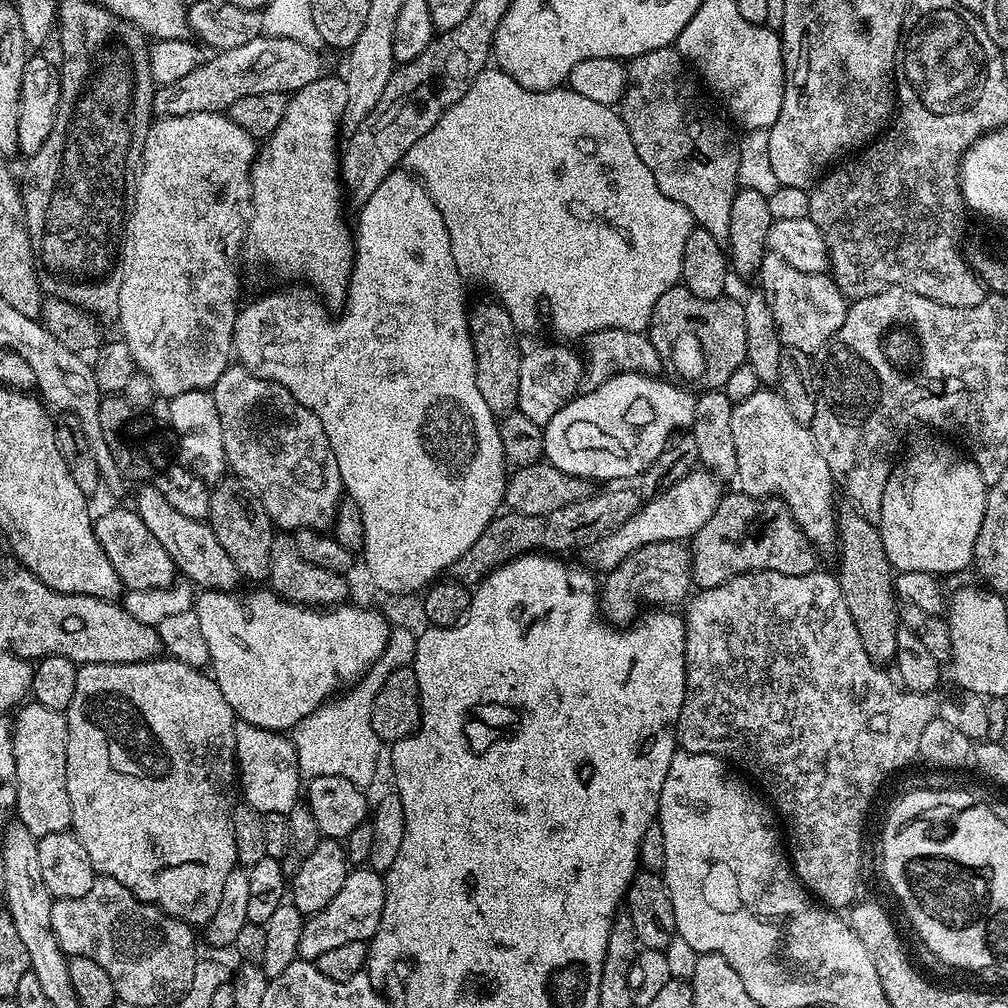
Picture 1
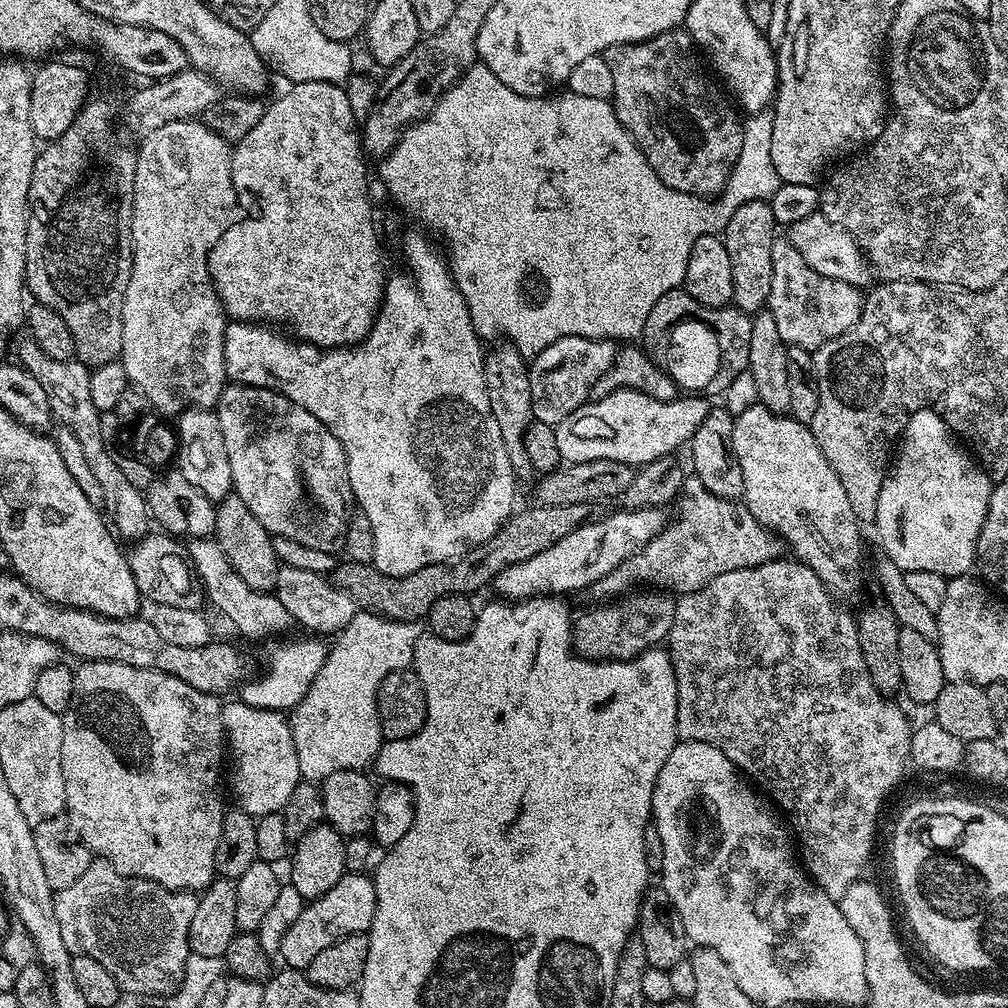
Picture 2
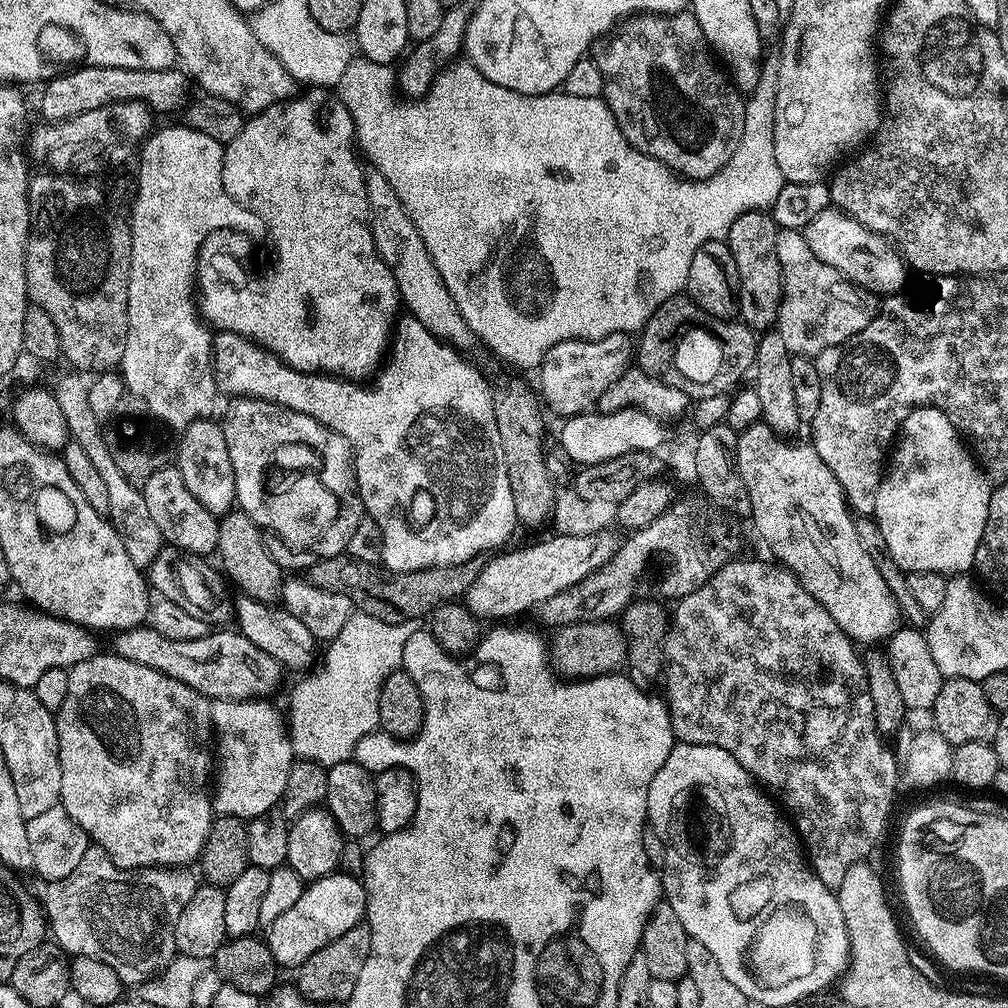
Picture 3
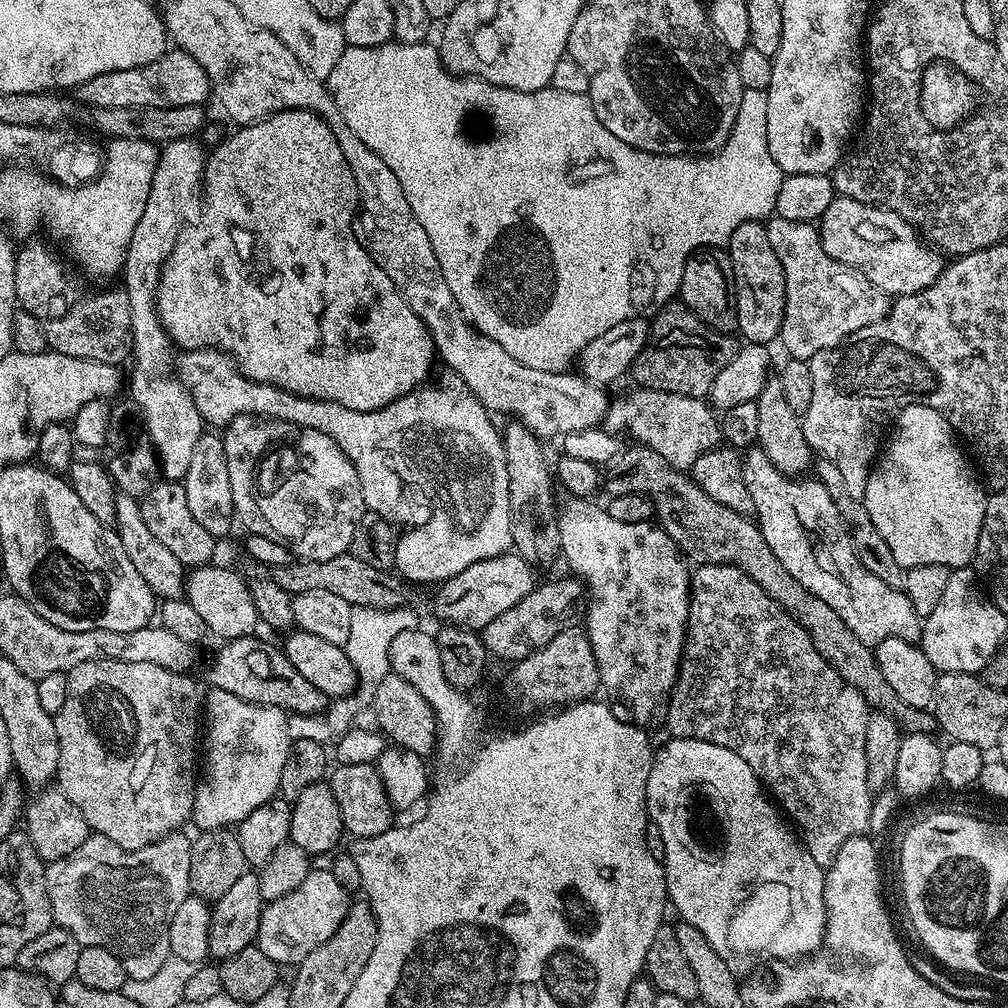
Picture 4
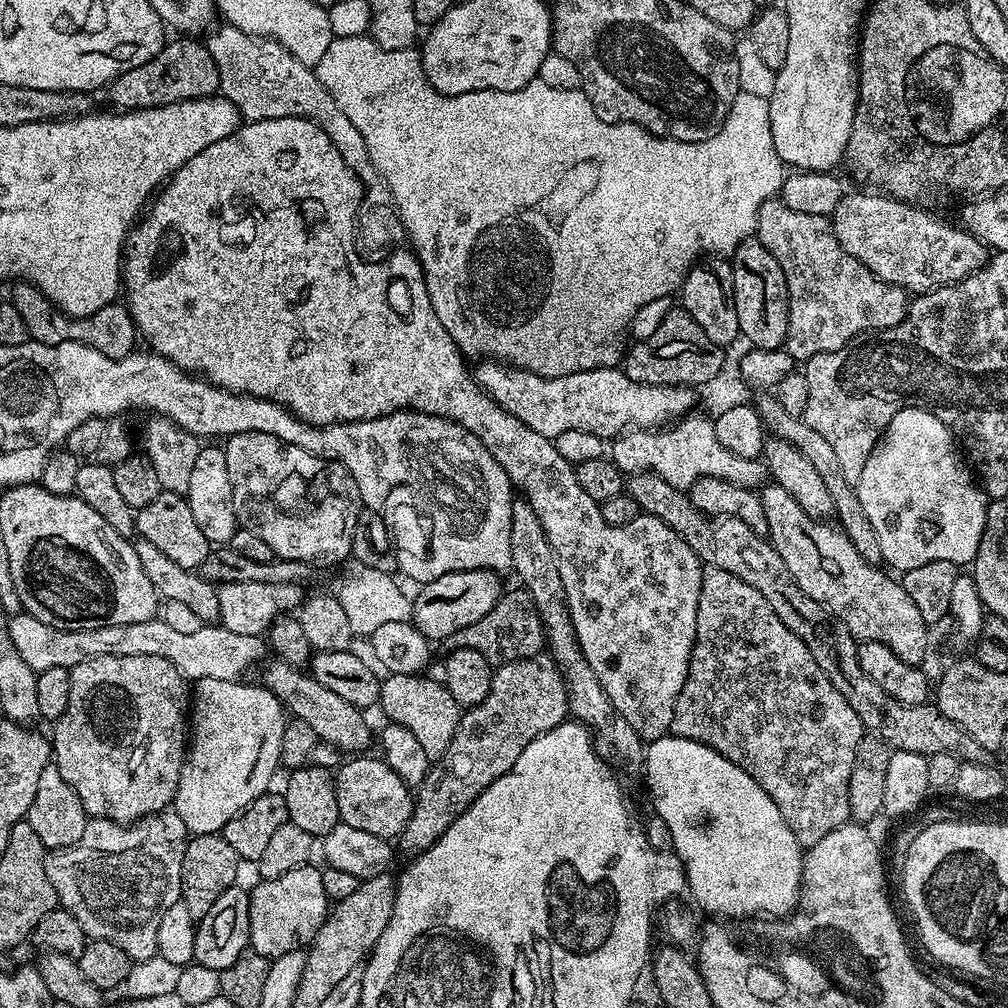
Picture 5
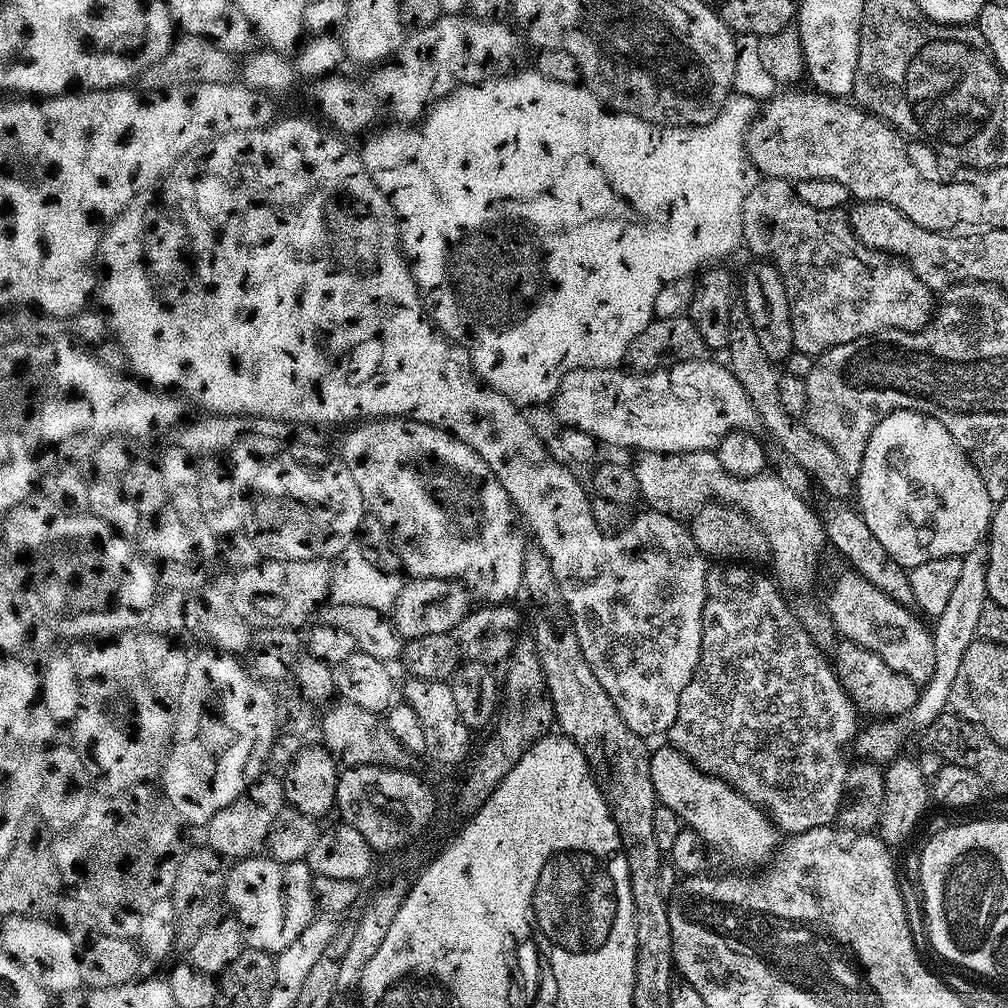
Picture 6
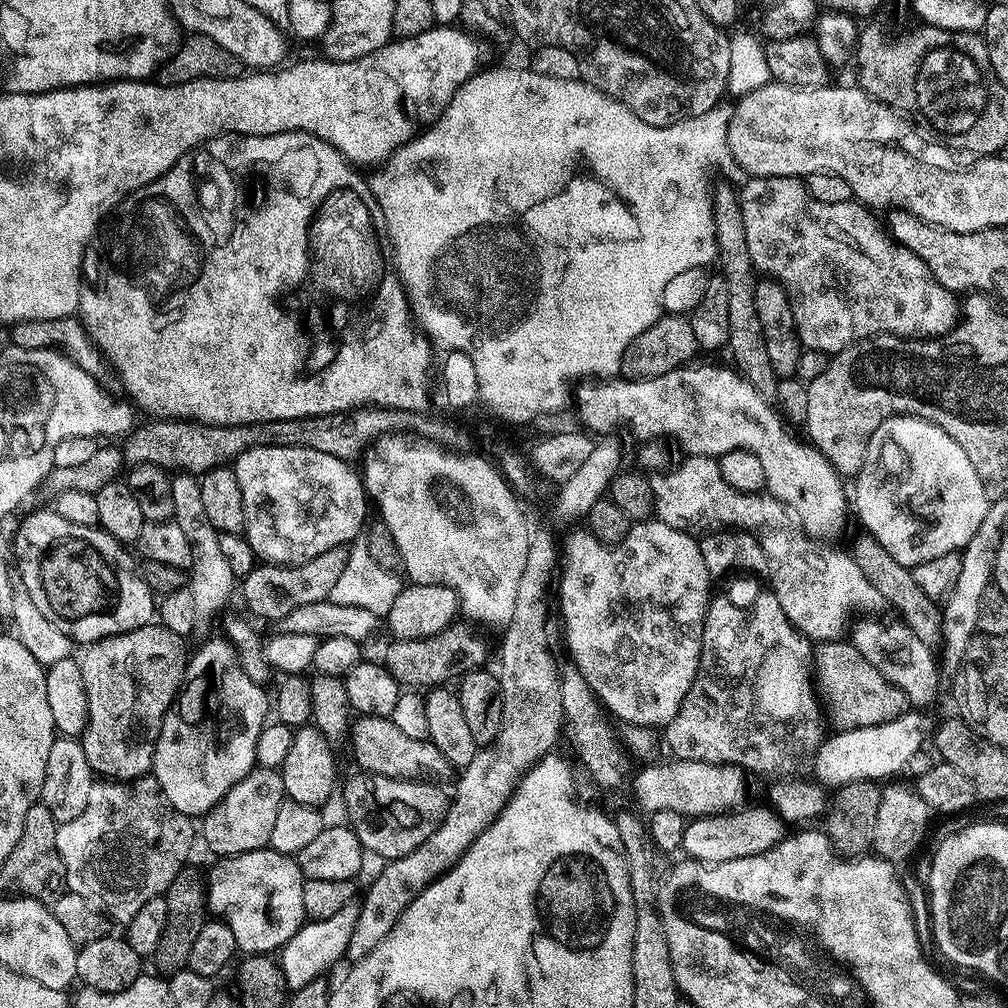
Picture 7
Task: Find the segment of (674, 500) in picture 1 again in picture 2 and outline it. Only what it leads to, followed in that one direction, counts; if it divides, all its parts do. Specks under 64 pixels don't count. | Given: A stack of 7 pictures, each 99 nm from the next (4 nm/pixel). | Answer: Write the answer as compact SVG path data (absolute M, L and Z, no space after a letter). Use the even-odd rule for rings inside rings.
M633 508L619 510L604 516L601 520L579 524L566 538L554 542L542 554L534 554L534 558L526 558L526 562L518 562L514 566L506 566L494 581L495 595L509 602L529 600L532 596L549 594L565 594L564 592L580 592L591 589L594 582L606 578L610 570L622 566L635 552L641 552L663 530L666 517L664 508Z

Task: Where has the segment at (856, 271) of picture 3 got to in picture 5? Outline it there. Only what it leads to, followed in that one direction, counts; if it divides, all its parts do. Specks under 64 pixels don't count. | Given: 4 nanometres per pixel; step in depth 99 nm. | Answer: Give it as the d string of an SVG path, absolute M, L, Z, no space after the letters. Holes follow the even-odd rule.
M849 191L831 214L832 229L846 254L858 258L879 280L912 294L932 292L977 272L990 259L983 239L963 227L935 220L928 212L889 194Z

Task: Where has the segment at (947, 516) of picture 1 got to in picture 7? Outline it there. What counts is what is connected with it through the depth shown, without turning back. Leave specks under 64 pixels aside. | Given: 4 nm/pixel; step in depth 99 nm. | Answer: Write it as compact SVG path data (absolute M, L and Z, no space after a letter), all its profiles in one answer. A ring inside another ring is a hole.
M892 415L874 430L854 484L854 516L864 523L863 531L878 538L890 558L911 569L922 562L930 562L930 558L963 550L970 538L974 538L978 526L982 526L990 503L982 478L978 478L978 470L974 470L974 462L966 458L966 450L962 450L946 430L917 416Z

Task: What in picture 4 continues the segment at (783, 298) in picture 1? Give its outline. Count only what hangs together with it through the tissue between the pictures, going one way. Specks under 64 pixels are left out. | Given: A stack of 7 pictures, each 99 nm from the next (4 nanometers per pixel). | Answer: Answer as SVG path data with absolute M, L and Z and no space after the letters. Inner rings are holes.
M773 215L766 224L770 246L782 262L786 278L786 310L778 337L793 360L811 360L818 350L830 350L850 334L878 322L890 307L890 297L878 290L858 270L830 258L822 250L820 229L815 223L790 222L790 218Z

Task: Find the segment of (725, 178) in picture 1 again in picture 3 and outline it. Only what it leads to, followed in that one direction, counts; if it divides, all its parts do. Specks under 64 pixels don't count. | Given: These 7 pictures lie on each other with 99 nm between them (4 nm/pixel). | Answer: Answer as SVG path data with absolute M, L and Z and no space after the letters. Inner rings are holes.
M691 10L673 11L671 14L632 14L620 25L622 25L620 29L617 30L616 28L609 31L596 40L590 49L590 58L598 66L604 81L602 99L607 104L609 111L612 112L616 125L620 127L628 142L633 144L639 152L645 152L647 156L653 156L658 162L662 162L666 167L671 168L673 172L683 174L690 180L710 178L718 170L722 170L722 166L726 166L726 162L730 162L734 150L738 150L738 144L742 139L743 132L745 97L726 75L725 69L714 59L708 45L702 42L704 35Z

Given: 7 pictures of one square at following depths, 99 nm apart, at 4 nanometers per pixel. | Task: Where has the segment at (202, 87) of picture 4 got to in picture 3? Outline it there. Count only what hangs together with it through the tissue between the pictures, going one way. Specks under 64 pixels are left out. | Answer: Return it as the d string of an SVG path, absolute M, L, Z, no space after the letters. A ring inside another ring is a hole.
M93 64L76 66L59 76L52 77L43 85L40 112L44 116L41 117L48 122L69 120L71 116L86 114L86 110L98 110L102 106L132 100L144 104L156 114L172 112L189 99L188 84L190 85L188 73L176 66L166 70L130 70L118 66L94 66Z

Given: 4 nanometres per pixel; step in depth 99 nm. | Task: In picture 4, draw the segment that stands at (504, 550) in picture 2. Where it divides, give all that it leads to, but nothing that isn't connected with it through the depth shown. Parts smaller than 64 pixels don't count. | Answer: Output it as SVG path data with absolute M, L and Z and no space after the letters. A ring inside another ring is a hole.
M349 551L326 562L294 558L289 564L271 569L270 575L278 582L278 586L282 586L282 590L293 597L306 594L306 590L330 590L330 594L346 598L346 602L350 602L353 608L402 608L409 603L409 585L399 575L378 570L367 562L354 558Z

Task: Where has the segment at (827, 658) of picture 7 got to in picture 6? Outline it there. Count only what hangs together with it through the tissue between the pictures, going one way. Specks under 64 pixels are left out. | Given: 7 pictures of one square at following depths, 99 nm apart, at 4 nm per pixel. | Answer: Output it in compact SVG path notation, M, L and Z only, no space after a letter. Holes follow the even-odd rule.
M841 639L834 649L834 667L840 682L852 698L853 704L862 706L868 712L878 712L879 717L900 718L918 702L920 688L906 674L898 674L898 670L892 670L882 662L877 652L871 652L855 644L853 640Z

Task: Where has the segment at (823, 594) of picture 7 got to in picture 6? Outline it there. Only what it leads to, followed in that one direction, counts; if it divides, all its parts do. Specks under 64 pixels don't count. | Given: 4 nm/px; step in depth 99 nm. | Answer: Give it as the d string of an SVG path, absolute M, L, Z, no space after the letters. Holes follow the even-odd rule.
M712 450L702 452L640 452L637 457L637 460L634 460L632 464L632 469L638 478L643 503L648 503L645 505L649 509L665 512L668 516L677 518L691 518L703 504L709 502L732 504L736 508L743 508L744 512L762 530L762 534L766 534L770 562L776 566L777 574L775 573L775 575L778 577L779 583L785 589L804 590L804 587L811 582L812 567L815 566L820 551L826 548L824 527L819 515L814 511L813 505L811 508L804 501L805 497L788 485L783 475L777 474L775 476L772 470L765 470L753 476L735 476L730 474L730 470L726 470L726 466L722 466L722 462L718 462L716 453Z

